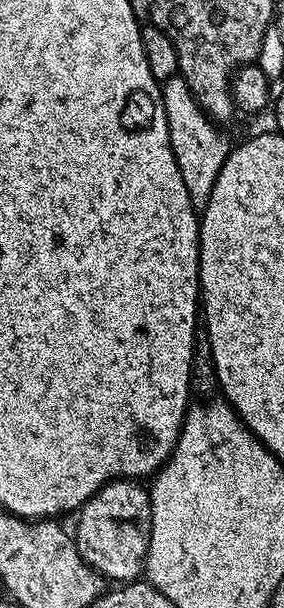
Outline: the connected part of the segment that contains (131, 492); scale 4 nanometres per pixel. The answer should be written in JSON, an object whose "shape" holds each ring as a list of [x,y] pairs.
{"shape":[[[134,479],[109,481],[77,510],[77,517],[78,526],[73,527],[72,536],[80,555],[95,572],[110,583],[129,583],[143,576],[152,523],[150,495],[145,484]]]}

